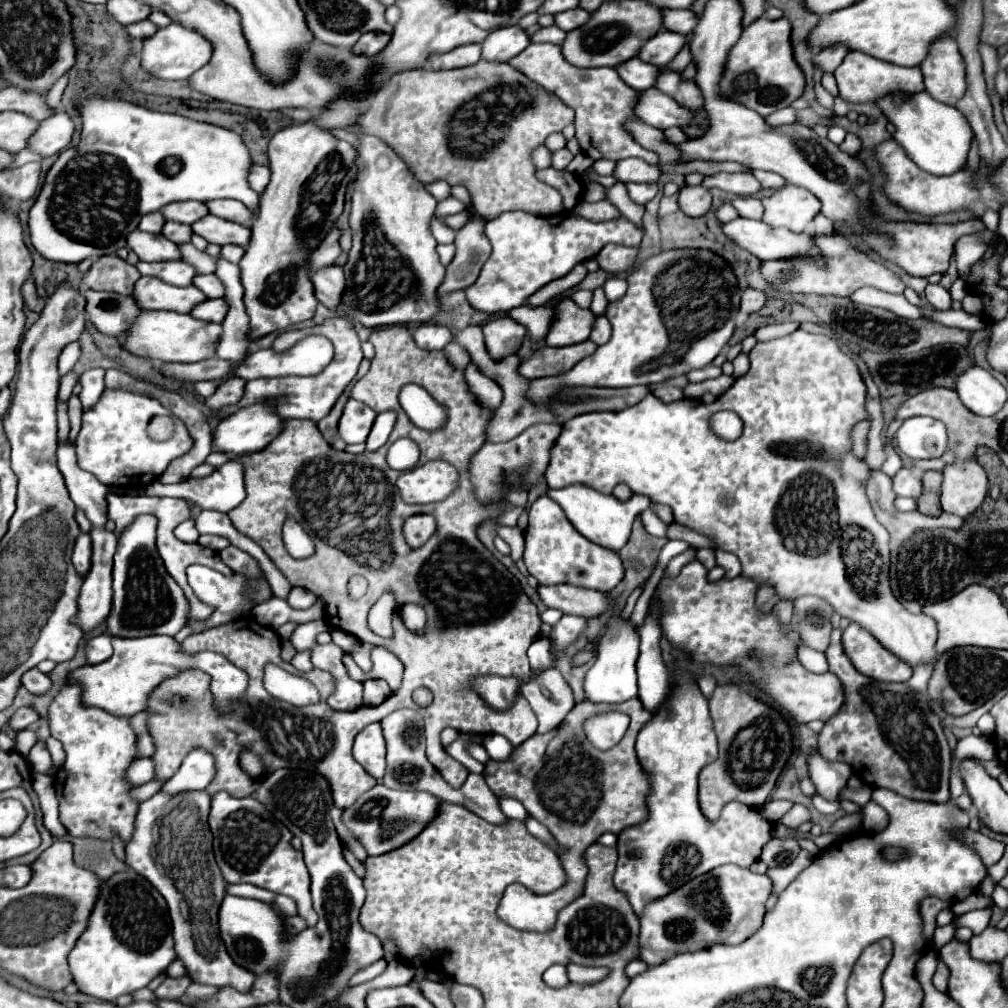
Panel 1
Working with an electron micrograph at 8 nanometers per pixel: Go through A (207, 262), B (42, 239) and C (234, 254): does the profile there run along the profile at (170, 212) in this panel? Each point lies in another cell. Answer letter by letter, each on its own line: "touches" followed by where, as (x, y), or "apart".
A: apart
B: touches (183, 200)
C: apart

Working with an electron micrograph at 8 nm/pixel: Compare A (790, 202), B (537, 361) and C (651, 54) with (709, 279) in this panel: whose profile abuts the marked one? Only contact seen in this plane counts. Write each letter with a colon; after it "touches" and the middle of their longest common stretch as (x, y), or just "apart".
A: apart
B: touches (569, 370)
C: apart

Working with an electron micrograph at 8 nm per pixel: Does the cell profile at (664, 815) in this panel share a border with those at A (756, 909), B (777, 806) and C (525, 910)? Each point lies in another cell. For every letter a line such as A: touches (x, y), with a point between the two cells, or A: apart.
A: touches (692, 879)
B: touches (764, 817)
C: touches (647, 810)

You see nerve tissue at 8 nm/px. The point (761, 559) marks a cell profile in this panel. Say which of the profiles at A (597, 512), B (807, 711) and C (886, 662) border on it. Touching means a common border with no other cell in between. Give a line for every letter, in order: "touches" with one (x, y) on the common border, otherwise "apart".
A: touches (583, 485)
B: touches (749, 578)
C: touches (882, 645)

